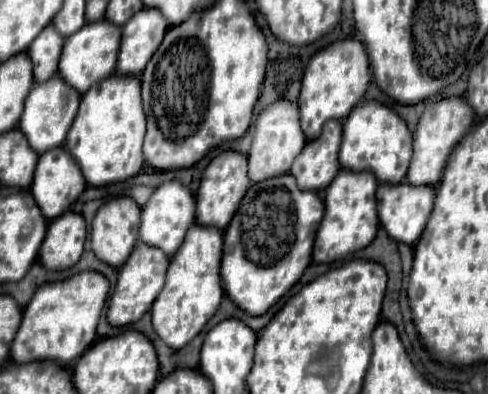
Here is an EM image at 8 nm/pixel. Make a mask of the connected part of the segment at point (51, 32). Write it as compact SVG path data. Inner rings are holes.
M50 24L30 44L28 54L34 64L36 82L44 82L46 78L58 72L58 54L62 52L62 42L64 42L64 36L54 28L54 24Z

